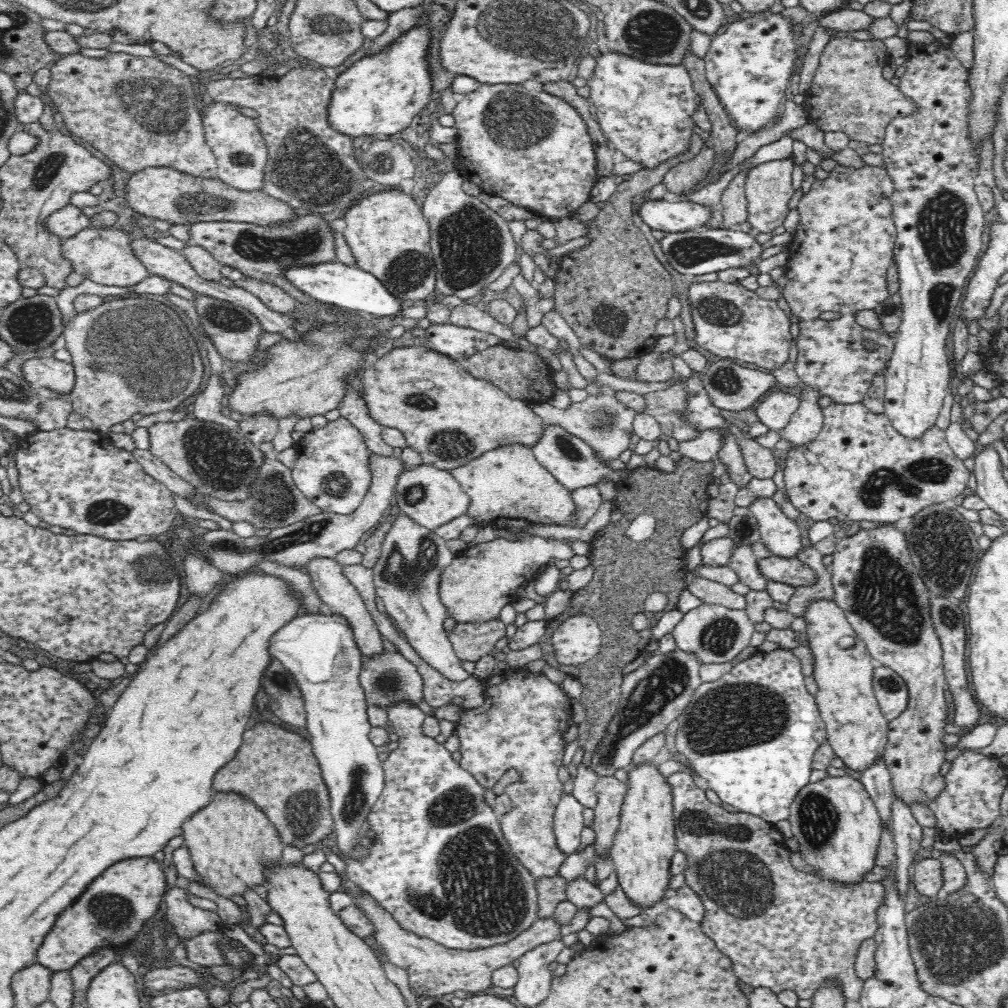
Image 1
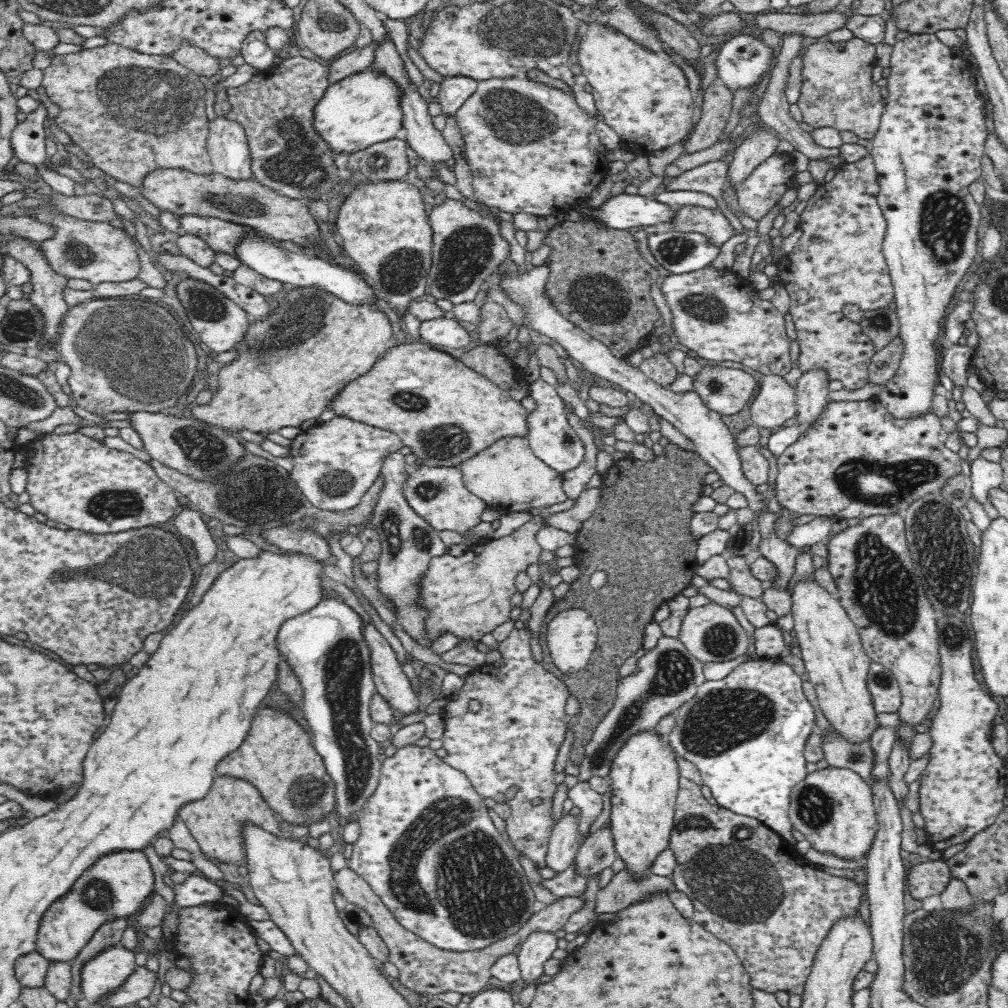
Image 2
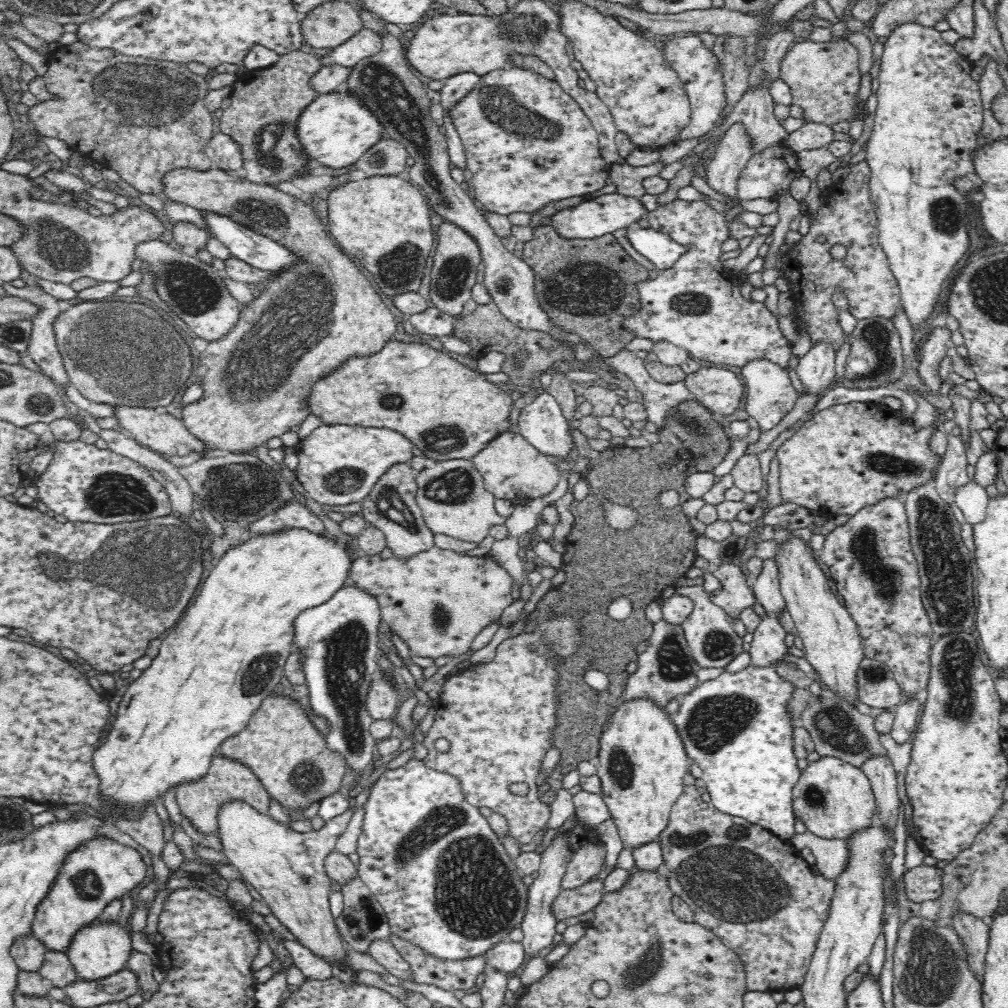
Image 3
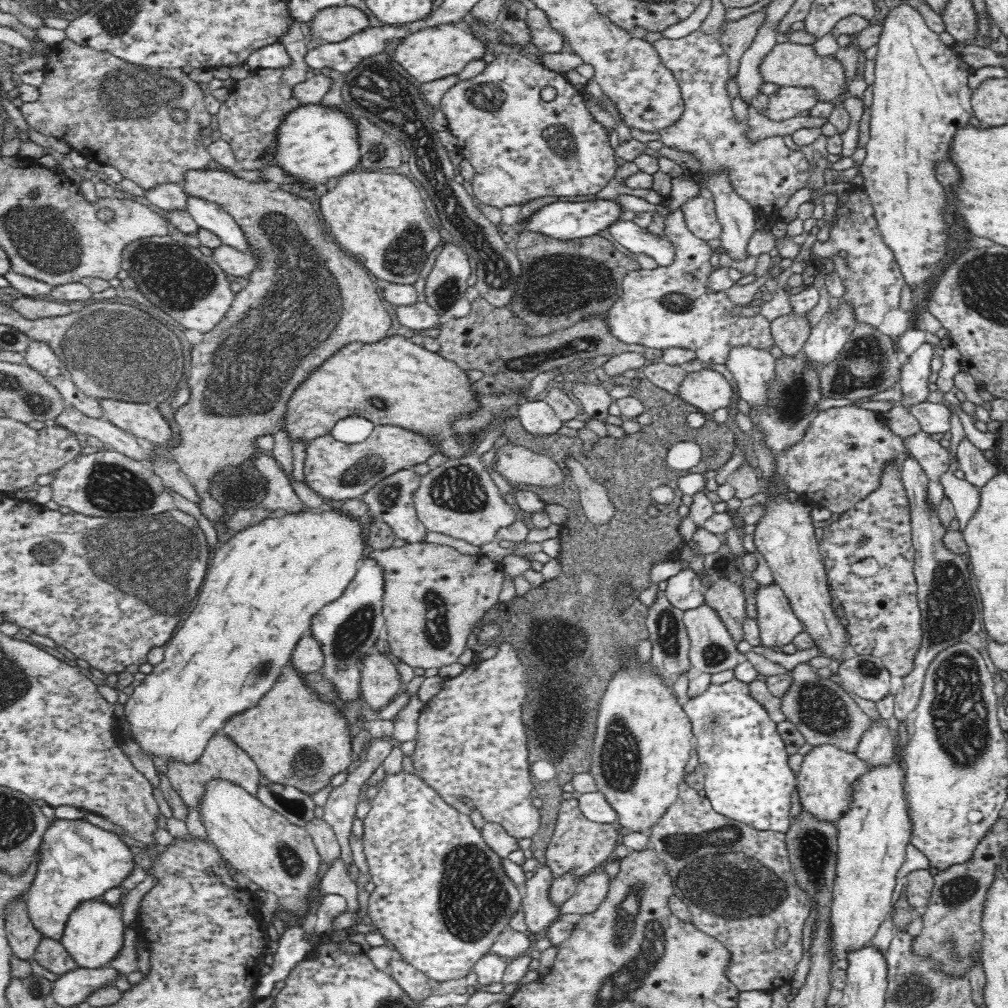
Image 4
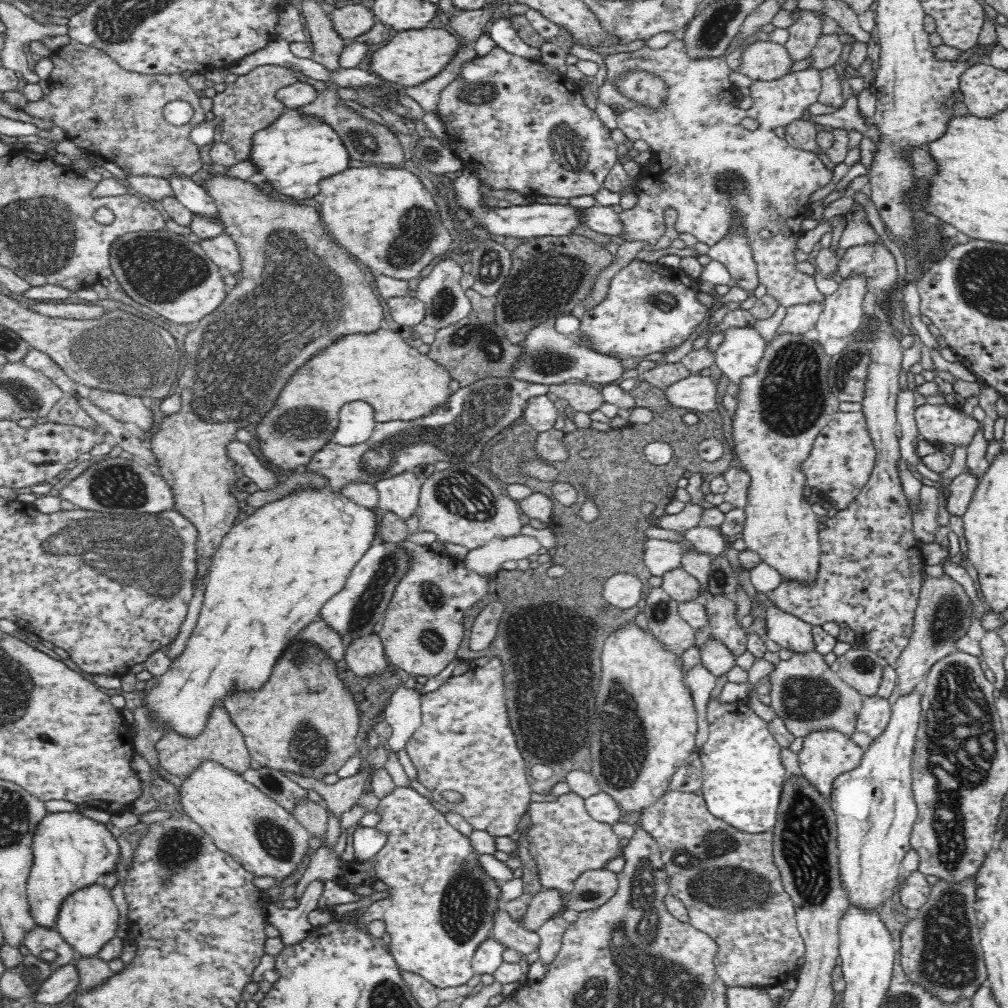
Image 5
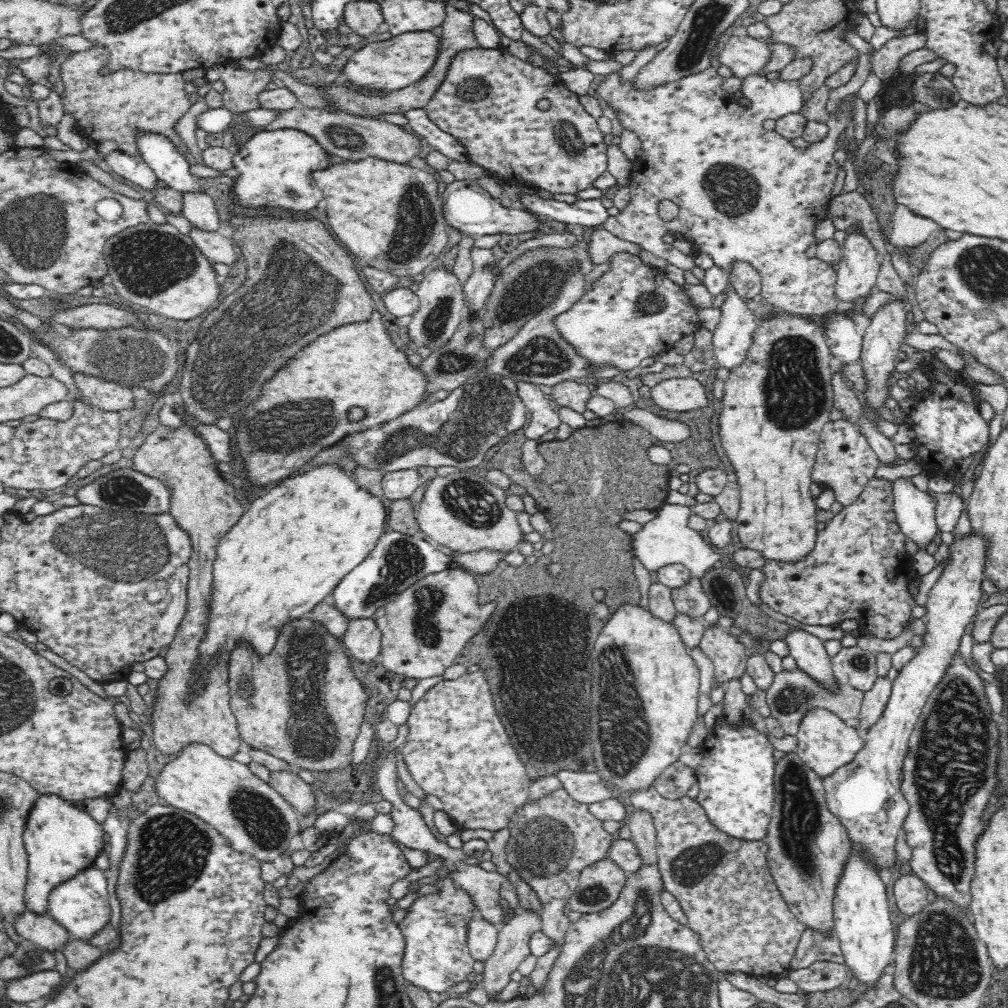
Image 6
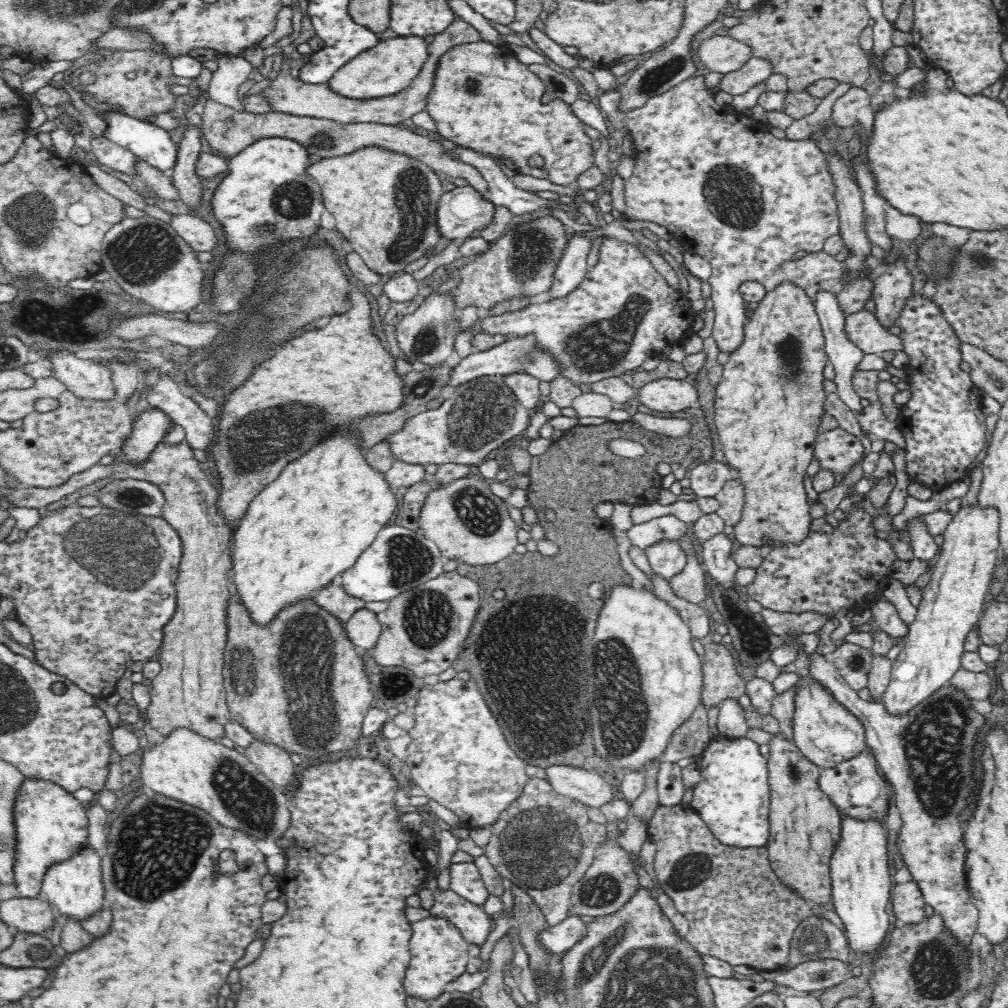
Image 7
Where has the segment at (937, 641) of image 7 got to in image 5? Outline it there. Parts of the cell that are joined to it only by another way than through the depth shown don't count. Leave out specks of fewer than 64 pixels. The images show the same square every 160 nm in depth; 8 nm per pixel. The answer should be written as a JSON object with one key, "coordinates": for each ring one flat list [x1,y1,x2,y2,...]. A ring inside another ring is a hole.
{"coordinates":[[917,685,908,692,908,694,900,694,896,701,891,704,891,718,886,726,886,729,870,744,870,747,863,753,860,764,856,765,856,768,852,768,849,772,843,773,840,777,834,780,832,786,832,793,830,793,829,803,834,809,837,817,837,841,838,849,840,850,839,860,839,873,841,881,848,891,850,902,861,908,880,908,882,902,886,902,894,888,898,886,898,881,903,877,903,871,901,868,901,862,904,856,911,850,910,836,912,832,912,826,914,820,916,820,916,804,914,804,914,798,912,798,912,776,911,774,911,760,914,755,915,743,916,743,916,730,918,730,918,724,920,715,922,712,921,706,921,694,923,685]]}

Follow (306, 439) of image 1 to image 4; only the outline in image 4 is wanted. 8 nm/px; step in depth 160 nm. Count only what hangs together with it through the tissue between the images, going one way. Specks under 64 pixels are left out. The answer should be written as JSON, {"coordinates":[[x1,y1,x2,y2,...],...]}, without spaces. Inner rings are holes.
{"coordinates":[[393,424,376,425,365,441,356,444,346,444,330,434,324,435,307,444,304,482,320,497,336,502,363,496,384,477,428,462,431,456,441,452,436,442,438,439,434,436,422,436,419,432]]}

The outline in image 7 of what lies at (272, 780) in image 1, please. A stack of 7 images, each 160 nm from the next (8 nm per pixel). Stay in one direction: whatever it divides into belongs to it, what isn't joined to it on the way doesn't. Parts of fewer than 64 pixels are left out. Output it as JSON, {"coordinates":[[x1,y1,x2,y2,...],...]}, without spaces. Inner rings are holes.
{"coordinates":[[234,594,234,598,228,598,230,608,226,610,230,616,226,626,230,630,226,636,228,644,224,648,223,683,231,717,246,728,254,739,277,745,289,754,296,752,302,757,317,759,328,757,330,752,354,748,375,695,364,670,361,651,348,638,344,622,324,610,314,599,286,606,272,622,268,622,268,626,256,626,248,610,238,602,238,596]]}

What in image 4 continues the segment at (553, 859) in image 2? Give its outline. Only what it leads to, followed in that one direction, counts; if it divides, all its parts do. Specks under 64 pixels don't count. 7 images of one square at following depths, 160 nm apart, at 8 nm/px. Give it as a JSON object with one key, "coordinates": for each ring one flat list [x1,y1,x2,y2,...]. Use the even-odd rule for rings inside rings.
{"coordinates":[[544,864,521,886,521,905,529,934,545,931,552,922,561,917,559,908,552,905,548,897,548,886,553,879,550,867]]}

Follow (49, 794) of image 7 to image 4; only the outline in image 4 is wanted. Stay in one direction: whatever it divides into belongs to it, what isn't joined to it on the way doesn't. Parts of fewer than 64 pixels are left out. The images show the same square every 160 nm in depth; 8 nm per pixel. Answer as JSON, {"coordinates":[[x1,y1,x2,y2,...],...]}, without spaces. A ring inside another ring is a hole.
{"coordinates":[[54,818,48,822,43,840,38,848,39,857,36,864,36,874,27,894,27,911,34,926,45,936,52,940,60,940,68,914,84,900,100,899,104,892,110,888,121,887,121,882,130,874,134,866,134,855,121,838,106,831,86,819]]}

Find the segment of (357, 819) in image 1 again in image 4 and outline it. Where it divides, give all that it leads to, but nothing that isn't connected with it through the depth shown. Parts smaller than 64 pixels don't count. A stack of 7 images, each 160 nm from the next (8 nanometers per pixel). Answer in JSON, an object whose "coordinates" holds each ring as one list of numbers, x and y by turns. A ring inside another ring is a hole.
{"coordinates":[[371,556,360,560,359,568,352,582,340,598,323,606,311,620,311,633,321,643,324,664,321,673,331,680,340,692,340,698,352,702,358,698,361,688,360,658,372,652,376,638,385,628,383,615,383,594,385,580,383,568]]}

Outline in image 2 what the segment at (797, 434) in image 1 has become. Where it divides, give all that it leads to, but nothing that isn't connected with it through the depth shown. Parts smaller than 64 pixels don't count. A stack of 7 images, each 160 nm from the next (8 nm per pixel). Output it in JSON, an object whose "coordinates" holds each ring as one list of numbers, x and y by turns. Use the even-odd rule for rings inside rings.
{"coordinates":[[814,368,804,372,795,388,797,396,796,409,801,432,803,433,829,403,828,384,830,377,826,370]]}

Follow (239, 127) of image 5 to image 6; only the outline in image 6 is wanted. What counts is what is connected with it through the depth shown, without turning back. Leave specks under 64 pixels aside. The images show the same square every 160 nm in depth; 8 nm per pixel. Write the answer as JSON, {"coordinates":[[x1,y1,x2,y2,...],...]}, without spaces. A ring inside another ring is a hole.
{"coordinates":[[221,64,204,69,204,77,210,81,222,80,226,90,222,93,223,106,231,110,235,117,245,118,245,112,260,108,258,96,270,82,268,64,255,71,234,68,232,64]]}

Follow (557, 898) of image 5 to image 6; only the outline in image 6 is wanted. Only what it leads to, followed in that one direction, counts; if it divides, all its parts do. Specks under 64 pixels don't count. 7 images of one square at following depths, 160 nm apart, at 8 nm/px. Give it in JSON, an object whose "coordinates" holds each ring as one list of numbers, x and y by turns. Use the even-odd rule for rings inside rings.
{"coordinates":[[519,910,517,914,512,918,506,920,506,923,502,924,499,928,496,946,494,952,483,961,483,973,480,986,484,988,488,1000,498,1001,502,1000,498,997,506,984,511,980,512,972,516,971,516,967,524,958,531,954,531,948,529,947,529,940,531,935,540,931,542,928,541,915,538,915,536,911,524,911]]}

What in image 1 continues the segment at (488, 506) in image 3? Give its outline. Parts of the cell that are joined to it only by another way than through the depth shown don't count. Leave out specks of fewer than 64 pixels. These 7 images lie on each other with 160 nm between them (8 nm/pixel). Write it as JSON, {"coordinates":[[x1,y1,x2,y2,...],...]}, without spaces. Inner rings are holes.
{"coordinates":[[427,464,407,467,399,475,394,500,396,500,396,506,406,517,432,531,443,524,448,524,451,520,468,515,468,507,471,503,471,498,462,490,451,471]]}

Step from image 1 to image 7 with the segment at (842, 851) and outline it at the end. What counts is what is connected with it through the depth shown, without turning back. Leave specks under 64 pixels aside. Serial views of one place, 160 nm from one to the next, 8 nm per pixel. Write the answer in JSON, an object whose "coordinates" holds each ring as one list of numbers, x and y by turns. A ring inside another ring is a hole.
{"coordinates":[[806,670,805,675,796,674,798,680,794,684,794,745,806,759,824,769,834,768,841,762,859,756,859,752,867,746,865,729,860,720,832,696,827,686,814,680,809,670]]}

